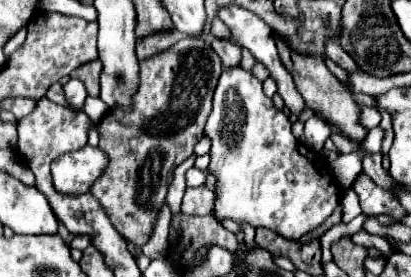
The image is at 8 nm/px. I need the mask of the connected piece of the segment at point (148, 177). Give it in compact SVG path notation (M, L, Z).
M183 38L169 50L141 60L141 82L139 92L133 98L131 108L111 108L99 122L99 148L109 156L109 168L97 184L93 184L91 194L107 208L107 216L121 236L131 242L135 248L143 248L155 228L157 214L165 204L167 188L173 180L173 170L193 156L193 146L203 138L205 120L209 116L213 90L221 76L221 60L213 48L201 38Z

